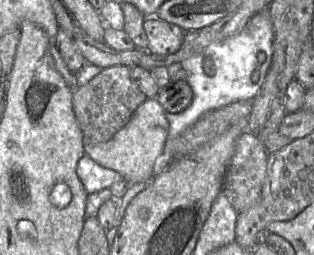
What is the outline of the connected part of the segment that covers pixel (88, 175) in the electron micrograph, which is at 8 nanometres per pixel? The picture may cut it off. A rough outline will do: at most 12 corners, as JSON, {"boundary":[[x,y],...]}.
{"boundary":[[86,154],[76,173],[88,194],[124,179]]}

